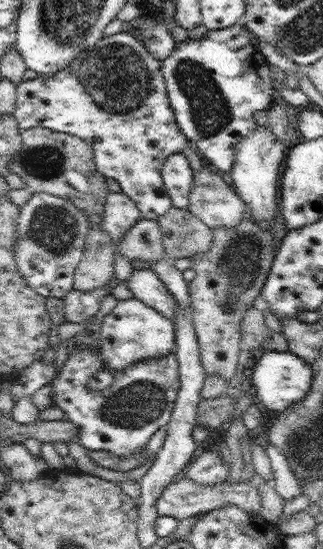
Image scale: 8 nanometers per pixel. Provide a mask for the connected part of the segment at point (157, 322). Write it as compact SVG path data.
M140 299L117 300L115 308L101 321L94 343L109 368L123 370L139 360L157 358L176 351L175 327L171 319Z

